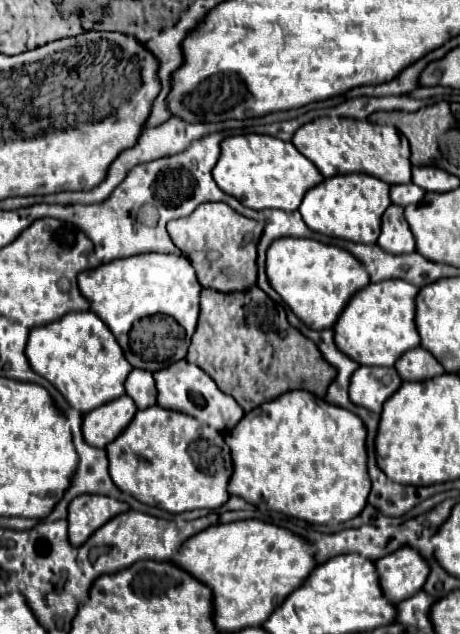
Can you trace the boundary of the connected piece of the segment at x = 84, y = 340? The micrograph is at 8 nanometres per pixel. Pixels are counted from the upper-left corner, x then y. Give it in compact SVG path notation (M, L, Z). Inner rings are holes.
M90 310L72 312L42 328L32 328L26 358L32 370L46 378L64 400L82 414L122 396L124 380L132 370L108 326Z

